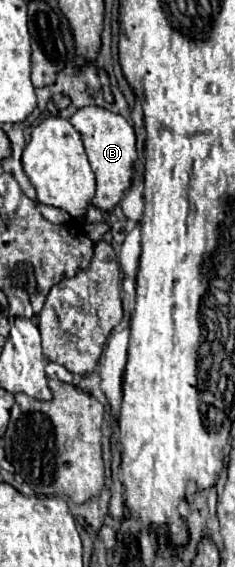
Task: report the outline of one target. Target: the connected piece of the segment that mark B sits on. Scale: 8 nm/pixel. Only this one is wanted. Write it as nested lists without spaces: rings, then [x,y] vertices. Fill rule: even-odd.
[[[99,105],[81,107],[69,121],[81,133],[85,153],[97,177],[97,193],[93,205],[101,211],[113,211],[113,207],[123,199],[123,193],[129,189],[133,177],[133,163],[137,159],[133,127],[125,121],[125,117],[115,115]]]

